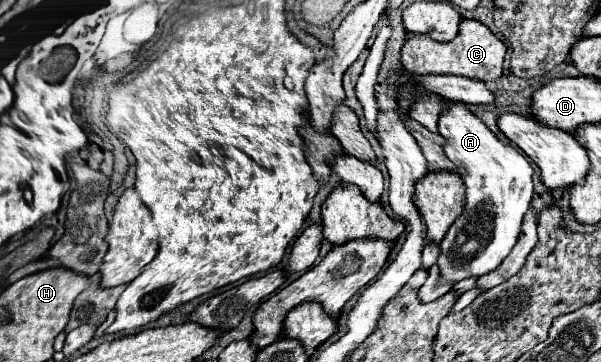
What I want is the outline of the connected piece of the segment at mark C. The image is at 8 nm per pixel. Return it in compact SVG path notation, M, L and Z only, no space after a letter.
M462 19L458 35L448 43L440 43L424 35L406 35L400 63L412 75L460 75L480 81L496 81L502 77L506 51L508 47L484 23L476 19Z

